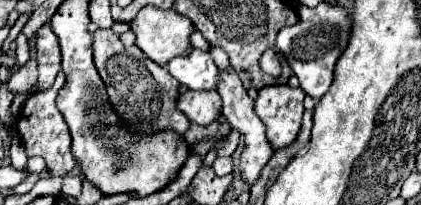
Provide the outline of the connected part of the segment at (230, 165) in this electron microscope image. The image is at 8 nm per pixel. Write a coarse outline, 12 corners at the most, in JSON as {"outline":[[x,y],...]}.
{"outline":[[218,156],[212,168],[218,176],[232,174],[232,156]]}

